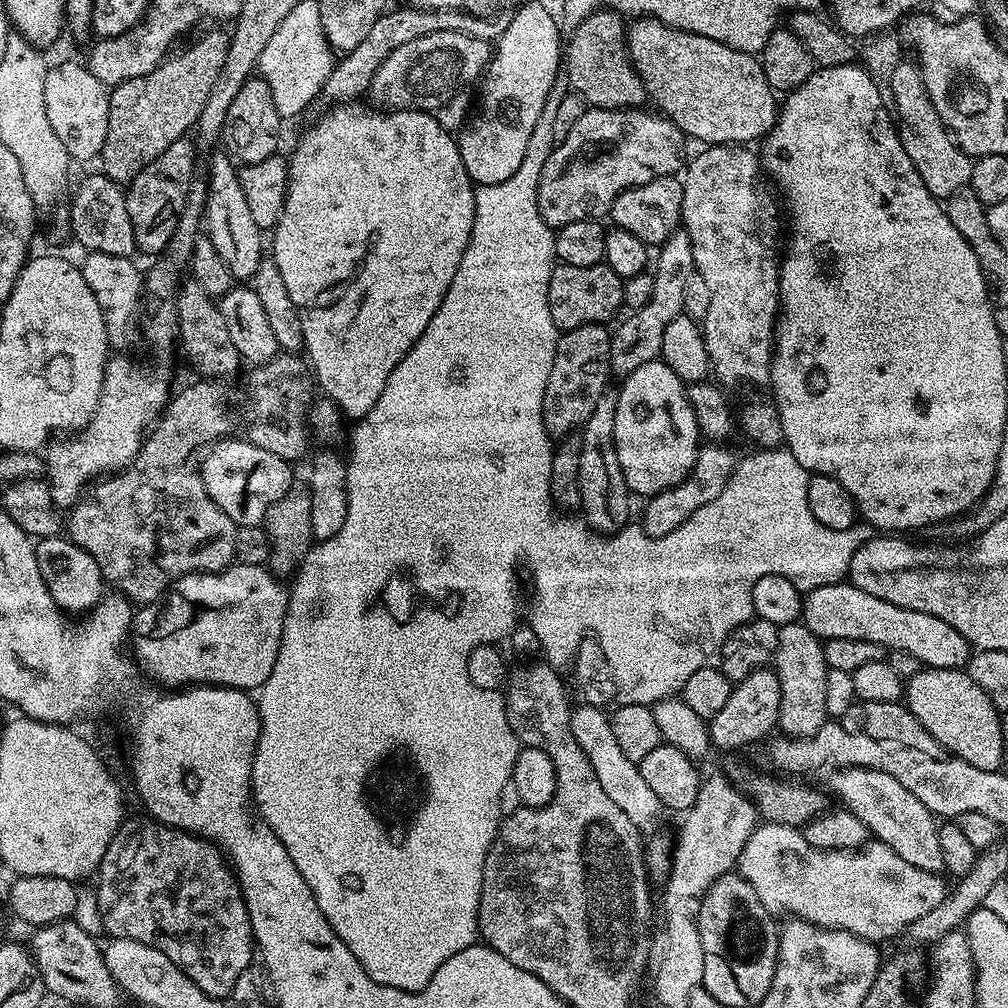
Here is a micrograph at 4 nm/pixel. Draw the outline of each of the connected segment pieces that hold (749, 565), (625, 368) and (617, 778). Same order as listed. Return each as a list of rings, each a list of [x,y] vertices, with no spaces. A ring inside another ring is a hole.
[[[545,110],[542,118],[538,118],[538,126],[534,126],[534,134],[530,134],[530,146],[526,148],[526,158],[522,158],[522,166],[518,166],[518,170],[514,170],[514,174],[510,174],[510,178],[506,178],[504,182],[482,184],[476,188],[476,209],[474,210],[472,237],[462,254],[460,269],[454,274],[454,282],[450,282],[450,286],[446,290],[446,294],[442,298],[434,318],[430,318],[430,324],[426,326],[426,330],[422,330],[422,334],[416,340],[414,347],[398,362],[398,366],[394,366],[394,370],[386,378],[386,384],[382,386],[382,392],[378,394],[378,400],[374,402],[372,409],[353,427],[356,429],[352,432],[352,449],[346,452],[346,463],[348,465],[346,522],[342,522],[342,530],[338,530],[338,534],[334,534],[328,540],[319,541],[315,546],[309,548],[307,556],[304,557],[298,571],[295,573],[294,579],[291,581],[293,584],[290,584],[288,593],[288,609],[286,610],[286,618],[282,626],[278,658],[274,662],[274,670],[270,670],[270,678],[266,678],[266,682],[261,684],[258,689],[260,737],[256,743],[256,757],[252,759],[252,782],[250,785],[250,795],[254,801],[255,811],[258,813],[259,819],[268,824],[270,830],[274,830],[274,834],[280,839],[282,846],[286,846],[286,854],[290,854],[294,866],[298,866],[298,874],[302,874],[306,886],[310,886],[310,890],[314,894],[322,914],[326,914],[326,922],[330,922],[334,934],[338,934],[338,938],[342,938],[342,942],[346,942],[350,954],[354,954],[354,958],[358,958],[358,962],[364,967],[364,973],[370,978],[374,978],[374,982],[406,986],[409,992],[419,992],[420,989],[426,986],[426,982],[430,982],[434,970],[438,970],[438,966],[442,966],[442,962],[446,962],[446,958],[450,958],[450,954],[454,954],[458,950],[466,950],[466,946],[475,944],[478,940],[476,912],[480,908],[480,887],[484,881],[484,859],[488,853],[488,847],[491,846],[492,840],[496,837],[498,817],[501,815],[500,808],[496,803],[499,802],[504,788],[506,792],[506,789],[509,787],[512,778],[512,767],[518,758],[522,745],[520,739],[514,734],[514,730],[510,730],[510,722],[506,718],[506,706],[504,705],[503,695],[497,689],[482,690],[478,686],[474,686],[474,682],[470,682],[468,656],[480,644],[495,645],[497,642],[500,642],[496,640],[502,639],[503,636],[503,640],[511,637],[514,629],[517,627],[516,567],[519,564],[528,564],[529,570],[532,571],[532,609],[528,612],[526,624],[534,630],[534,634],[536,636],[560,636],[560,660],[565,660],[567,665],[571,665],[572,657],[576,655],[581,640],[585,639],[586,634],[591,634],[602,646],[602,654],[606,654],[606,662],[610,662],[612,667],[612,679],[616,682],[616,700],[620,704],[647,704],[651,706],[657,704],[659,700],[667,699],[673,694],[679,693],[684,687],[686,678],[690,678],[690,674],[694,674],[694,670],[709,667],[711,660],[708,659],[711,656],[713,659],[719,653],[726,637],[740,624],[747,624],[753,619],[752,587],[754,582],[758,582],[758,578],[762,578],[766,574],[784,576],[804,594],[812,592],[818,586],[839,584],[847,577],[850,558],[854,558],[856,551],[866,541],[872,539],[874,535],[872,525],[867,522],[857,522],[846,530],[830,530],[830,526],[822,526],[822,522],[818,522],[814,518],[814,514],[810,514],[810,506],[806,498],[810,474],[804,469],[802,462],[798,462],[798,458],[794,458],[794,454],[784,446],[756,450],[753,451],[753,456],[748,456],[745,460],[741,459],[736,467],[733,468],[728,485],[718,494],[718,498],[708,500],[701,508],[694,510],[694,514],[690,514],[687,520],[683,520],[680,525],[674,530],[670,530],[665,536],[650,536],[639,523],[635,524],[635,522],[629,522],[616,532],[604,535],[592,531],[579,515],[558,514],[550,494],[550,466],[552,465],[554,440],[553,437],[549,436],[542,418],[542,398],[546,394],[546,378],[550,378],[550,366],[554,362],[554,350],[556,349],[558,339],[558,330],[554,326],[554,318],[550,318],[550,302],[548,301],[550,274],[554,267],[554,257],[556,255],[556,237],[553,229],[548,227],[548,224],[538,210],[538,194],[536,193],[538,178],[542,174],[542,166],[546,166],[546,158],[552,153],[553,147],[558,140],[554,130],[555,121],[555,115],[551,111]]]
[[[678,230],[670,234],[668,241],[659,245],[658,252],[660,257],[657,260],[655,257],[654,260],[654,291],[650,294],[650,302],[646,302],[646,306],[629,311],[628,317],[612,332],[608,367],[615,375],[617,372],[617,377],[620,378],[627,376],[638,366],[659,357],[662,350],[662,334],[666,331],[666,326],[670,326],[670,322],[674,322],[674,318],[678,318],[684,310],[684,287],[694,271],[694,254],[688,233]]]
[[[579,707],[572,708],[574,742],[578,742],[578,746],[582,748],[582,754],[586,754],[590,766],[594,766],[594,774],[598,774],[598,782],[602,782],[602,790],[606,790],[609,798],[614,798],[614,802],[633,824],[643,826],[654,823],[656,815],[662,812],[662,805],[657,800],[654,790],[650,790],[650,786],[646,786],[645,780],[642,779],[637,761],[622,754],[622,749],[614,739],[611,719],[607,715],[603,716],[605,713],[599,708]]]

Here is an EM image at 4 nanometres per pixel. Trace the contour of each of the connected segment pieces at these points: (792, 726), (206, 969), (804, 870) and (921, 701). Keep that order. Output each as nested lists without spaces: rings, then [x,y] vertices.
[[[796,621],[781,625],[774,636],[772,668],[779,679],[781,699],[779,702],[779,729],[789,736],[808,737],[814,735],[818,729],[827,723],[826,710],[826,674],[829,666],[825,662],[825,652],[820,638],[813,634],[802,622]]]
[[[151,818],[143,819],[125,819],[116,833],[114,833],[105,856],[101,860],[98,869],[100,881],[94,884],[94,891],[98,910],[101,914],[103,931],[112,938],[130,938],[134,942],[142,942],[146,946],[154,946],[158,950],[162,950],[162,954],[166,954],[166,958],[170,958],[170,962],[177,964],[196,983],[198,990],[202,990],[208,996],[227,998],[234,990],[234,982],[238,982],[238,974],[242,974],[242,970],[246,970],[254,960],[252,927],[250,926],[244,895],[240,892],[240,883],[236,881],[236,874],[232,871],[227,859],[222,855],[221,849],[217,848],[211,840],[206,840],[202,836],[178,828],[172,828],[168,824],[160,824]]]
[[[761,823],[750,834],[740,851],[738,861],[739,875],[758,894],[762,906],[773,914],[788,912],[793,917],[808,920],[819,928],[841,928],[864,940],[881,942],[905,931],[922,914],[934,910],[938,902],[946,895],[946,887],[935,872],[916,869],[904,862],[886,844],[869,842],[855,850],[824,851],[807,844],[800,828],[791,828],[785,824]]]
[[[926,668],[907,677],[903,703],[934,734],[934,738],[955,759],[970,762],[978,770],[1001,771],[1006,756],[1002,746],[1001,713],[996,711],[991,695],[964,668]]]

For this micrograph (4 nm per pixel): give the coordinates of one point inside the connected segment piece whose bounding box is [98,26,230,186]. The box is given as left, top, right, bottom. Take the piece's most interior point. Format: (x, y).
(146, 113)

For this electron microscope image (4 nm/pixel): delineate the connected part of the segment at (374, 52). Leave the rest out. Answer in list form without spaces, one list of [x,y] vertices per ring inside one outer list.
[[[412,6],[412,8],[396,8],[393,12],[381,11],[374,26],[370,26],[370,34],[366,34],[366,38],[362,38],[362,42],[358,42],[354,50],[343,53],[335,61],[330,78],[326,78],[322,89],[323,99],[332,100],[328,102],[348,102],[361,97],[358,95],[362,92],[367,93],[372,87],[372,79],[378,66],[382,66],[382,62],[386,62],[386,58],[390,58],[390,54],[394,54],[398,46],[406,46],[406,42],[414,42],[414,38],[426,38],[426,34],[438,34],[442,30],[454,30],[454,34],[487,37],[488,24],[484,19],[483,15],[458,8],[434,10]]]

